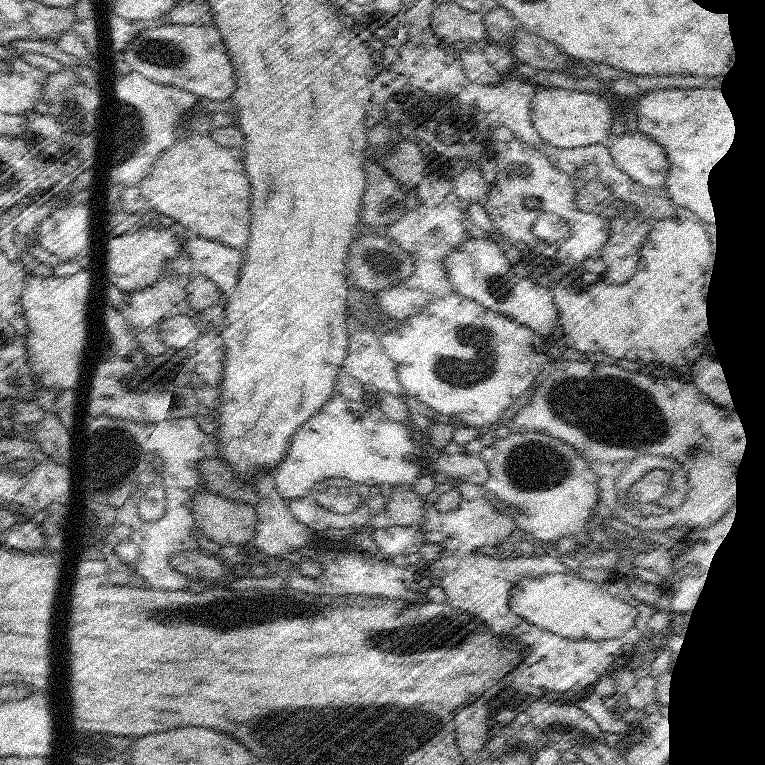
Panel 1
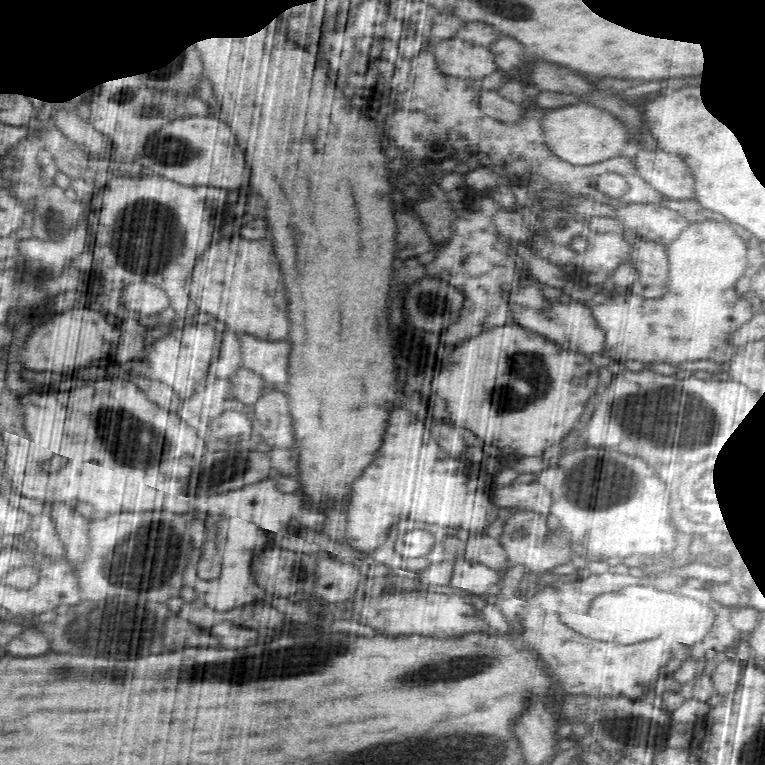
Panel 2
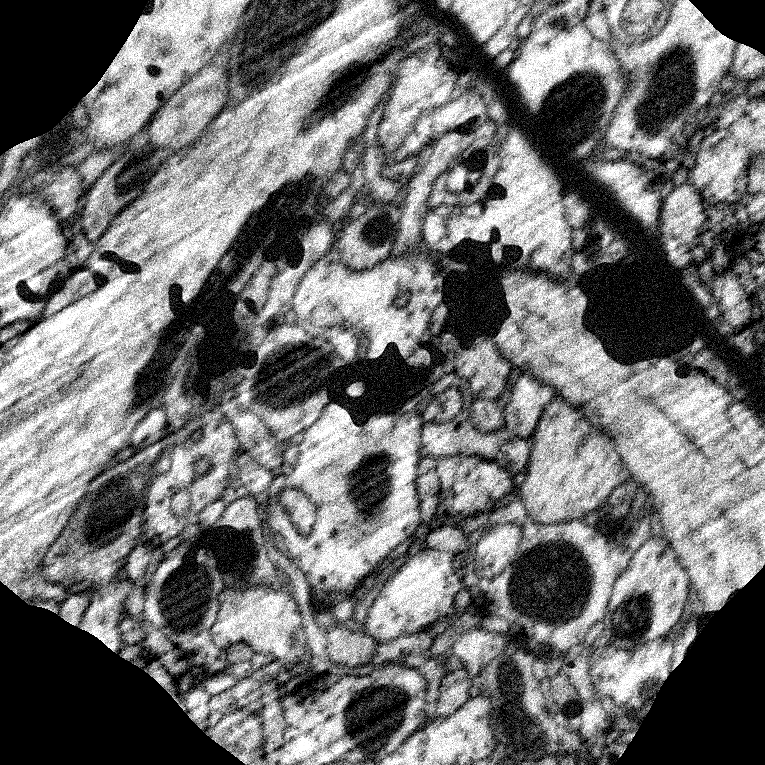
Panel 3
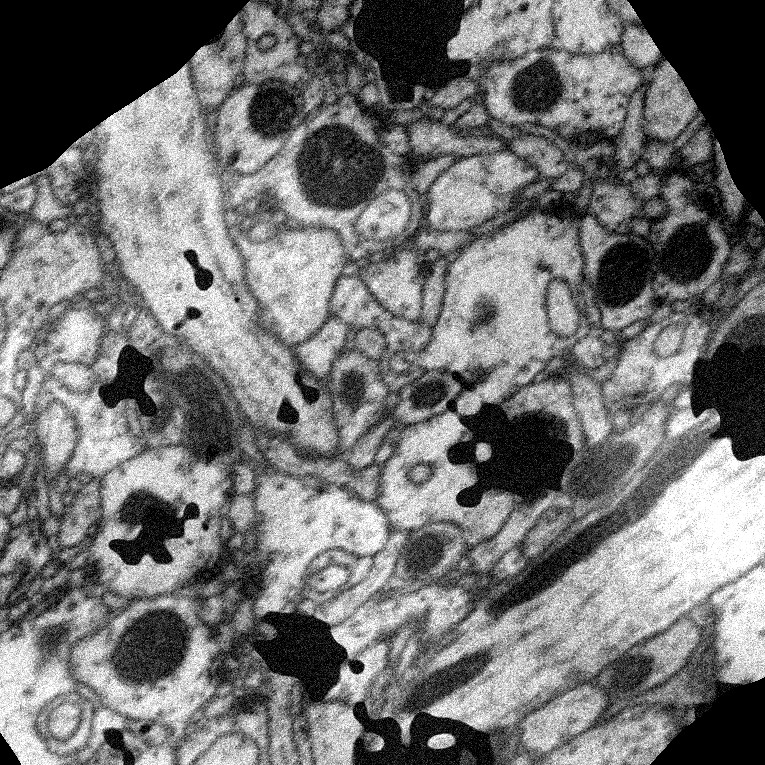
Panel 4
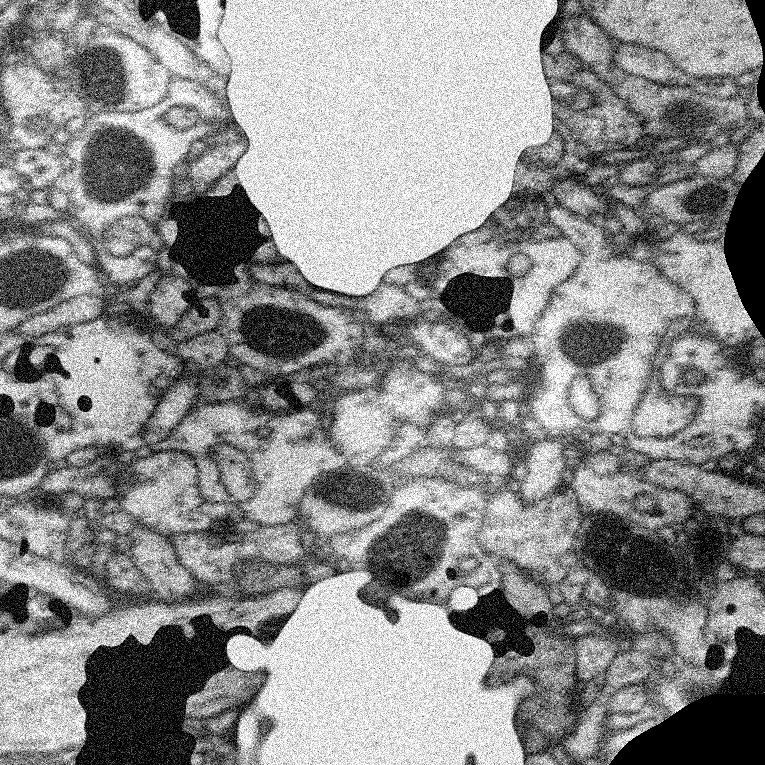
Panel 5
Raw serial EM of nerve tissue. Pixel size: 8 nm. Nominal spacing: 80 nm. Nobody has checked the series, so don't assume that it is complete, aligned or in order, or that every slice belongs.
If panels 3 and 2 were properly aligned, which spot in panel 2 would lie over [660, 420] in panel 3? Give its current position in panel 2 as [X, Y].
[330, 244]

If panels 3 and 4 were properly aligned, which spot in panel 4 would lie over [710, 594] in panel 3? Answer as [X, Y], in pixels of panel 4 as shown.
[190, 115]

